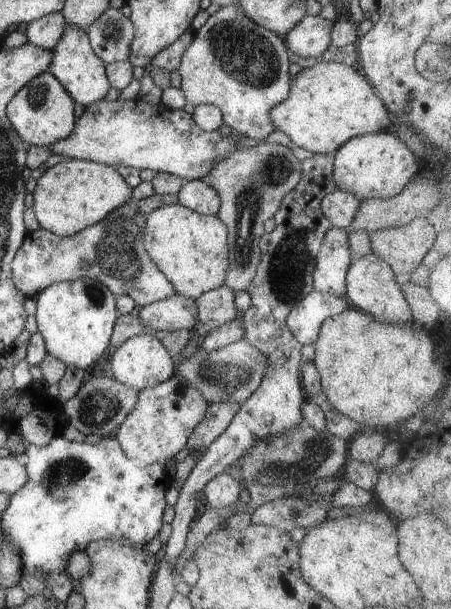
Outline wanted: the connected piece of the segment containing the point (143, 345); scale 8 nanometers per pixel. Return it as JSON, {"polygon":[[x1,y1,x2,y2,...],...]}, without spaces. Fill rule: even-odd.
{"polygon":[[145,333,129,338,117,348,111,357,107,372,119,383,136,390,153,389,174,374,174,361,156,337]]}

